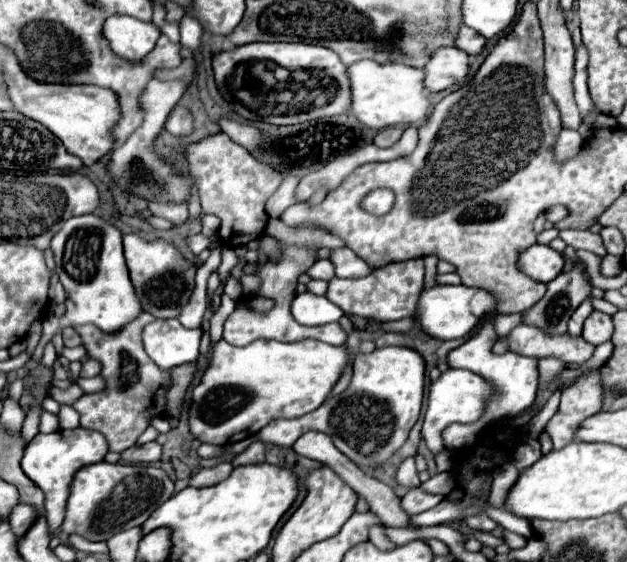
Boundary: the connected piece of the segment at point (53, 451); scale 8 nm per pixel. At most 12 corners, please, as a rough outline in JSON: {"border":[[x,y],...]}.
{"border":[[86,428],[36,434],[22,470],[46,496],[54,534],[82,466],[104,460],[106,438]]}

